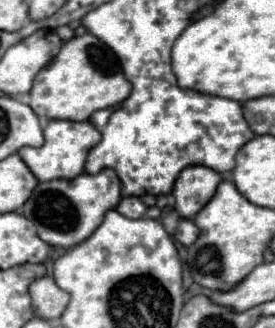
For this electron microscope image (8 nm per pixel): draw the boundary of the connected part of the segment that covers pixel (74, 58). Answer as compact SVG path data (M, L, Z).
M94 34L74 36L62 44L58 58L44 66L34 78L30 90L30 108L40 118L62 118L62 120L88 120L96 110L120 104L132 92L116 54Z

